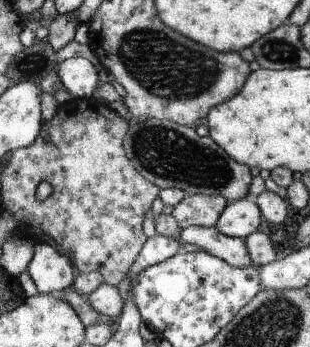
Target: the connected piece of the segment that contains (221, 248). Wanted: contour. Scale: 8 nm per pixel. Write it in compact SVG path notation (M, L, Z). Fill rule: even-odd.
M189 226L181 229L180 239L183 243L193 243L207 253L223 259L232 266L252 265L244 239L232 238L221 233L215 226Z

